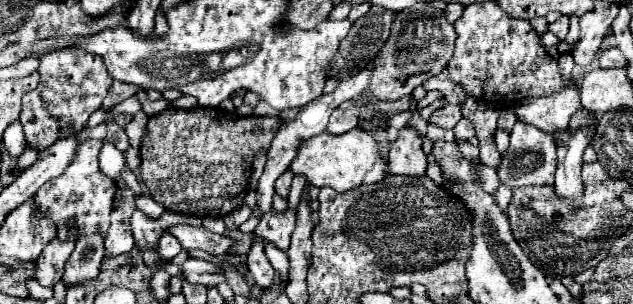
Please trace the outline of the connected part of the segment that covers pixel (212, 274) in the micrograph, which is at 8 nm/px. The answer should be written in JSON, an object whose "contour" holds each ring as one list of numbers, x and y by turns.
{"contour":[[186,260,182,264,182,278,190,284,204,284,208,288,224,282,224,274,212,264,212,262,206,262,206,260]]}

